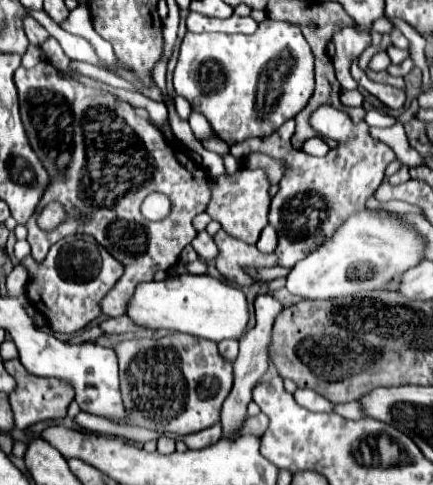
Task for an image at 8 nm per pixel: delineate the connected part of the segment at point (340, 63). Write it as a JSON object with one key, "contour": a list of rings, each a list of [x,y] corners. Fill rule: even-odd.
{"contour":[[[342,28],[336,30],[332,36],[332,42],[336,46],[334,54],[334,68],[336,68],[336,78],[344,90],[354,90],[356,82],[350,76],[350,62],[352,58],[360,56],[364,48],[368,48],[372,42],[370,34],[360,34],[356,28]]]}

